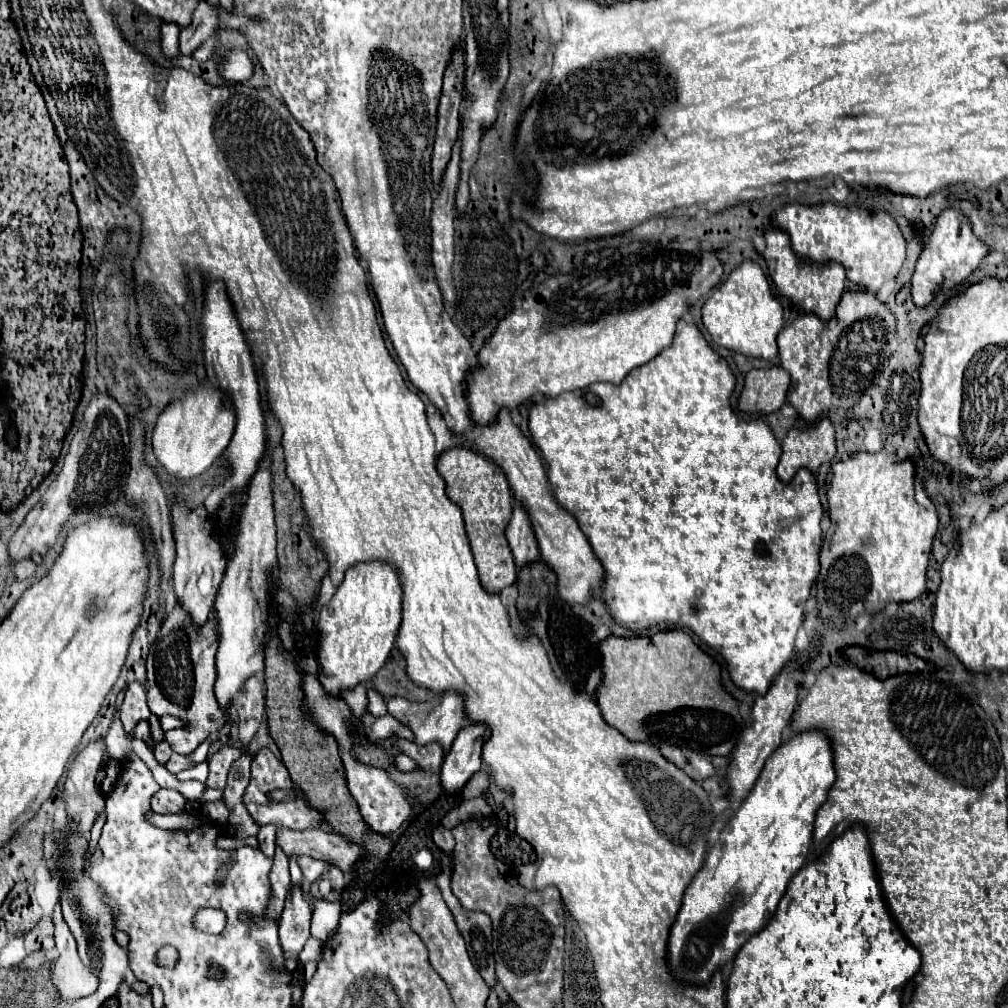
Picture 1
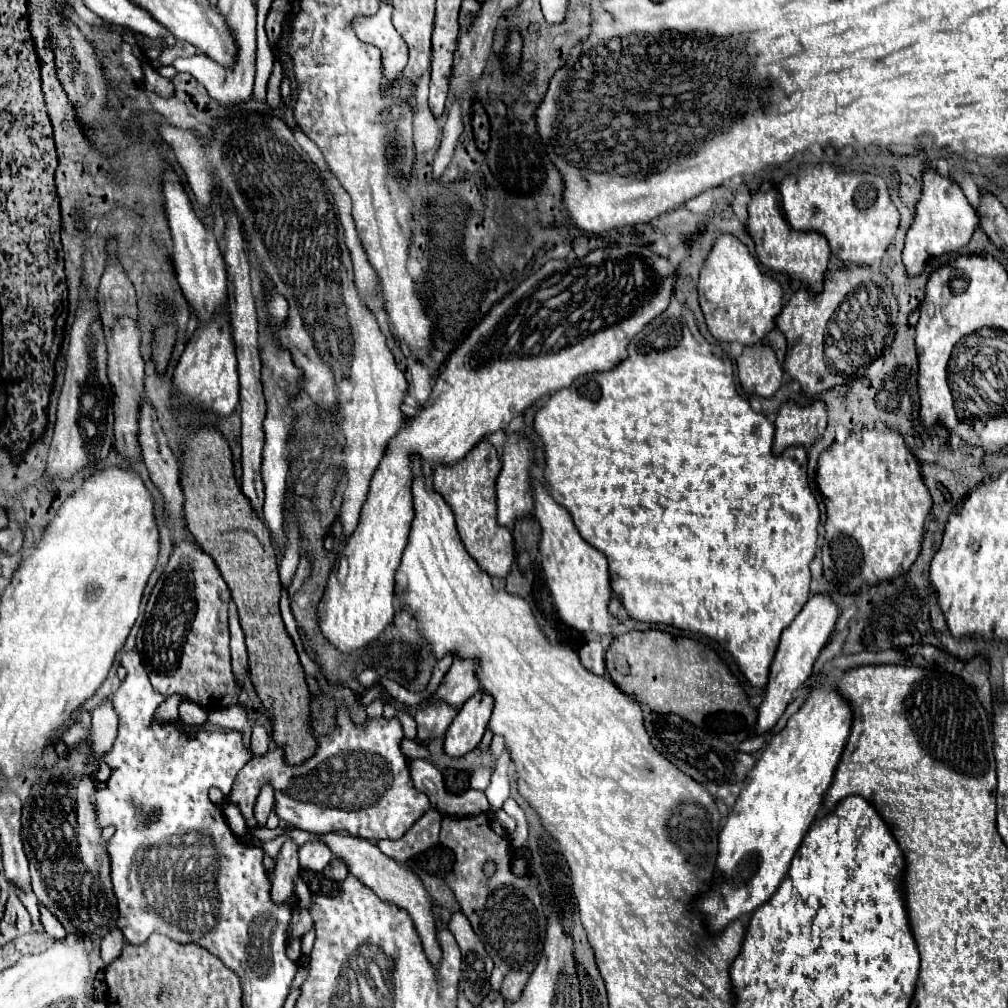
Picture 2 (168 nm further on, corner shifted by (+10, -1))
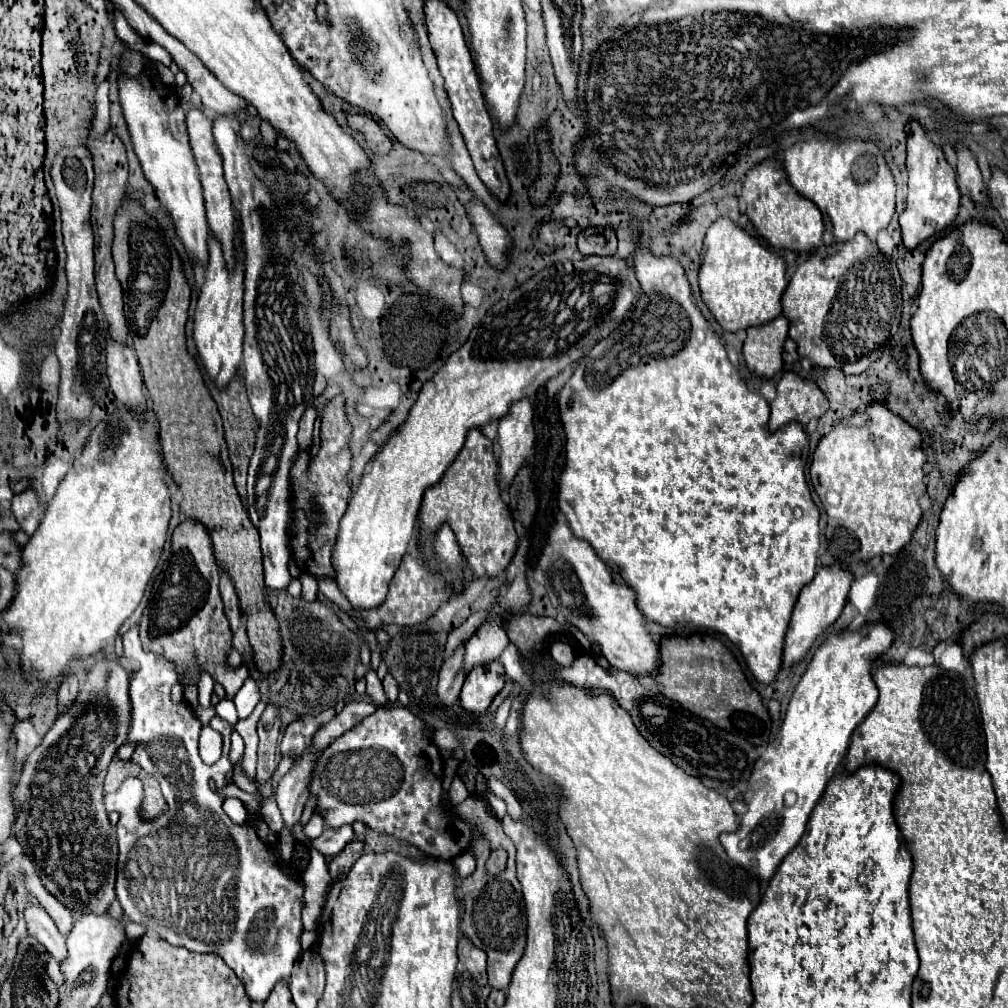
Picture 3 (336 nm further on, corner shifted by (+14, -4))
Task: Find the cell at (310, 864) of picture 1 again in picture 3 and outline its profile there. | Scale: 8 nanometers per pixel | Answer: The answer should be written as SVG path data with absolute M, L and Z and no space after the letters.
M344 825L340 829L324 829L324 833L312 841L312 849L320 851L324 857L338 855L346 843L350 843L354 837L354 831L350 825Z

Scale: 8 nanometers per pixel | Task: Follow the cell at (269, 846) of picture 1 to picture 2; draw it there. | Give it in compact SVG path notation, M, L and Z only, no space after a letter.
M264 784L260 794L258 794L258 800L256 800L256 808L254 808L254 816L258 820L260 826L266 826L266 818L272 810L272 802L274 802L274 790L270 784Z

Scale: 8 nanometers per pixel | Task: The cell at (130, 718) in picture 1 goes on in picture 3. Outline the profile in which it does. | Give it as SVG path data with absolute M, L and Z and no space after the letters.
M130 629L122 635L124 641L124 657L132 661L134 671L130 675L130 703L132 703L132 719L130 719L130 733L128 741L136 743L132 763L142 767L148 775L152 775L160 787L162 795L168 803L168 811L154 819L154 821L136 821L136 813L122 813L118 801L104 799L106 811L118 811L120 821L116 825L118 831L118 869L116 869L116 897L120 901L122 913L142 925L146 931L158 933L164 941L186 947L198 953L218 953L224 963L234 969L238 979L246 987L246 995L252 1003L264 1003L276 983L290 981L294 963L300 953L300 935L302 935L302 895L304 887L288 881L280 873L280 865L276 861L274 849L268 849L260 843L252 825L234 825L226 813L222 811L224 797L214 795L210 791L210 777L214 779L216 787L226 787L232 773L230 763L230 733L236 729L244 739L244 771L250 779L256 775L256 751L258 751L258 735L256 725L264 711L264 703L258 703L256 709L248 719L230 725L220 717L212 717L210 727L218 729L224 737L222 757L214 765L206 765L198 753L198 737L202 731L202 723L194 715L188 703L172 703L170 689L178 683L178 675L174 665L164 661L164 657L156 657L152 653L144 653L138 641L138 629Z

